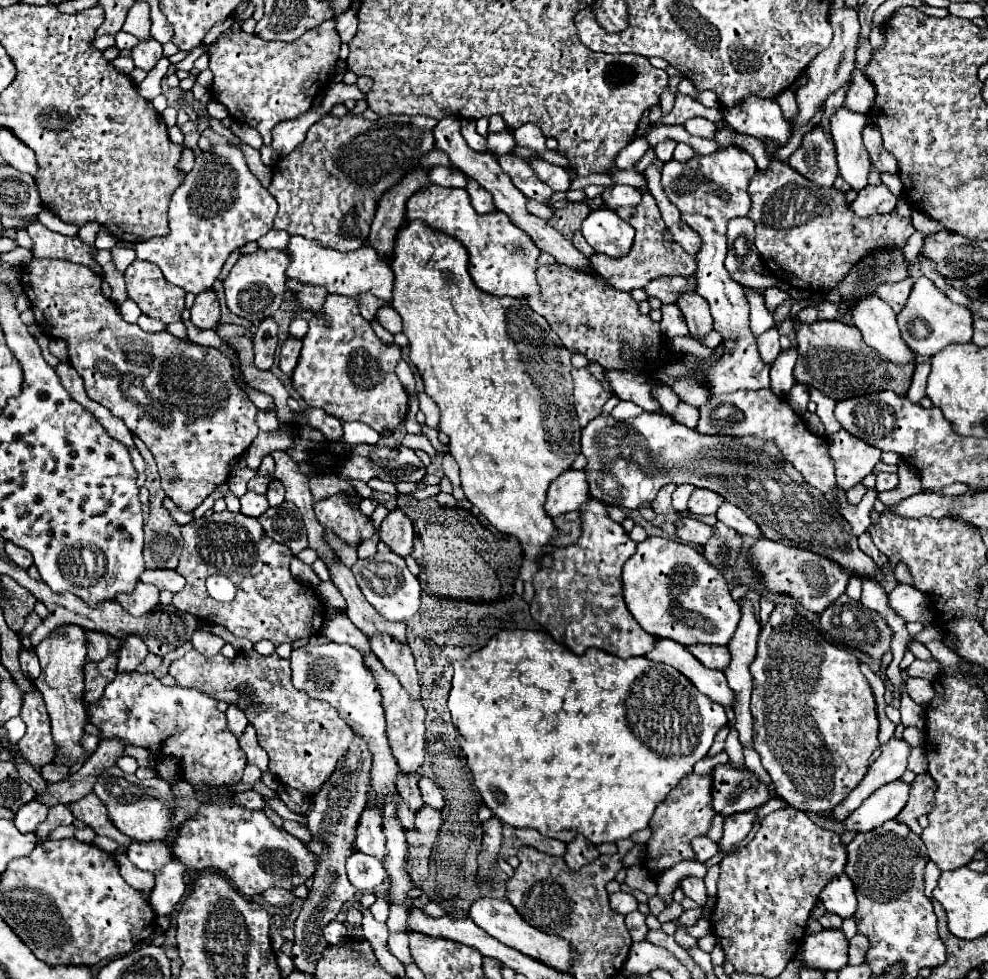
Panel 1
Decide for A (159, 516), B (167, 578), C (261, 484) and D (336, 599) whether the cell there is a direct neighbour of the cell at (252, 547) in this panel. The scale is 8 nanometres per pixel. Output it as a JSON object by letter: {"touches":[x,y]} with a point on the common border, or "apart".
{"A":{"touches":[183,546]},"B":{"touches":[183,577]},"C":"apart","D":{"touches":[320,599]}}

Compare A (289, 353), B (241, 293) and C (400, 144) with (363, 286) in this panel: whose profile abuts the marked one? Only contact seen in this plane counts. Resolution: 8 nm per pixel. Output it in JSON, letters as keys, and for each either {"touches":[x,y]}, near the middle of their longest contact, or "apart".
{"A":"apart","B":{"touches":[289,264]},"C":{"touches":[326,245]}}

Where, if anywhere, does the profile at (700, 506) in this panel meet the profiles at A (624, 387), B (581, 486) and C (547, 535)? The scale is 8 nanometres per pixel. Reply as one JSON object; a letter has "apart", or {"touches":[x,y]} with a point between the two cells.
{"A":"apart","B":"apart","C":"apart"}

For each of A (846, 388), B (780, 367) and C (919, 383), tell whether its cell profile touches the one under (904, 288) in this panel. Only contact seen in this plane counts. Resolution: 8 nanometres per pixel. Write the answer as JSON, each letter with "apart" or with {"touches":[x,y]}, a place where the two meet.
{"A":"apart","B":"apart","C":"apart"}

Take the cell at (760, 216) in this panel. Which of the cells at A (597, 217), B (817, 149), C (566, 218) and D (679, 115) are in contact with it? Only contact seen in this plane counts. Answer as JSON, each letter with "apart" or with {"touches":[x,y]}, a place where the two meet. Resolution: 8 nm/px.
{"A":"apart","B":{"touches":[807,177]},"C":"apart","D":"apart"}

